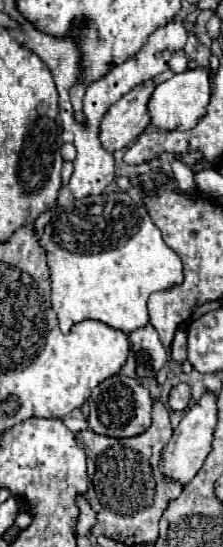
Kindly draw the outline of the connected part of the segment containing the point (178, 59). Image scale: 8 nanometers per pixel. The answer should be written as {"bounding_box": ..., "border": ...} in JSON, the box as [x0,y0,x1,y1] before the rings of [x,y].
{"bounding_box":[169,51,187,73],"border":[[[175,51],[171,61],[169,61],[169,67],[171,71],[175,73],[183,73],[187,69],[187,57],[185,57],[185,51]]]}

